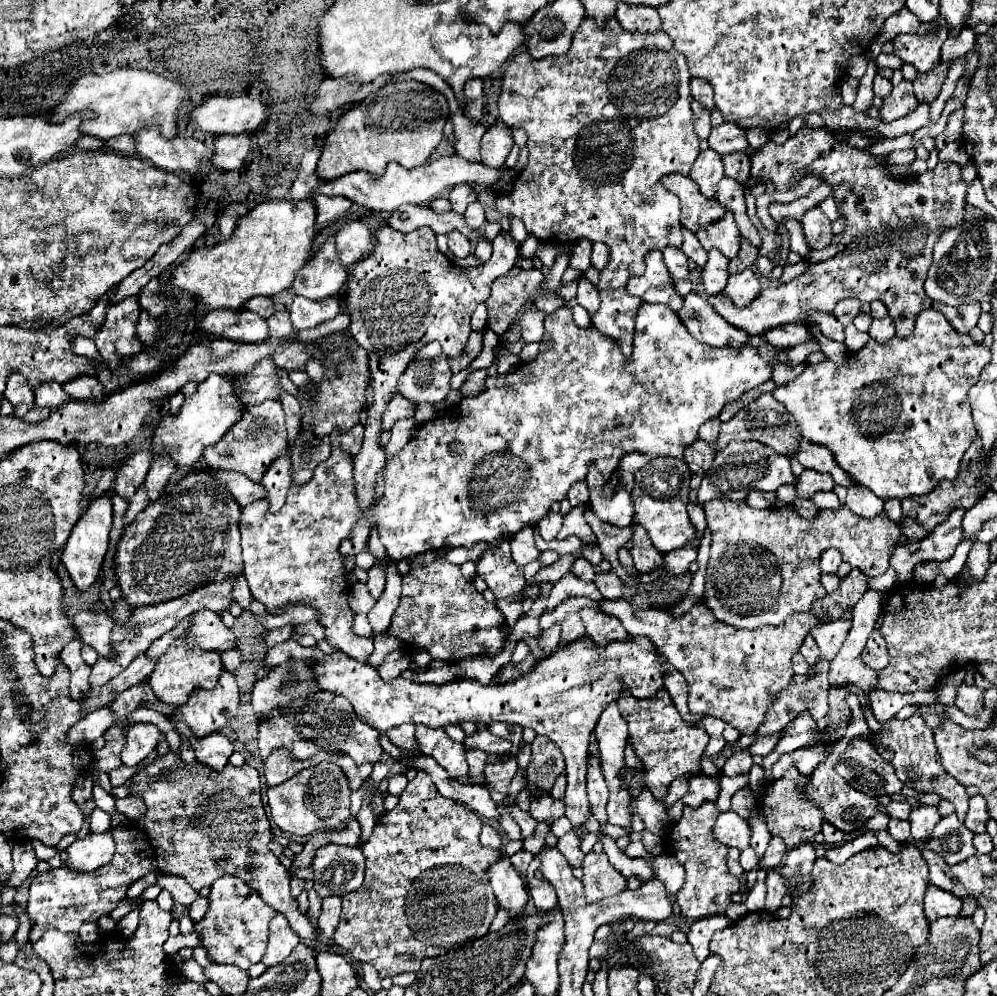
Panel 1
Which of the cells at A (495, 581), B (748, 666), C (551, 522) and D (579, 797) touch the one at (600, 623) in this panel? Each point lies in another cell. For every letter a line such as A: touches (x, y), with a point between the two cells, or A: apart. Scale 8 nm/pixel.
A: apart
B: touches (620, 623)
C: apart
D: touches (607, 644)

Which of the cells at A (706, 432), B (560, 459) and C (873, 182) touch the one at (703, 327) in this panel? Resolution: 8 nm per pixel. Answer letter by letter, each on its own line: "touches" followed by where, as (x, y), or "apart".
A: apart
B: touches (702, 341)
C: touches (725, 319)

